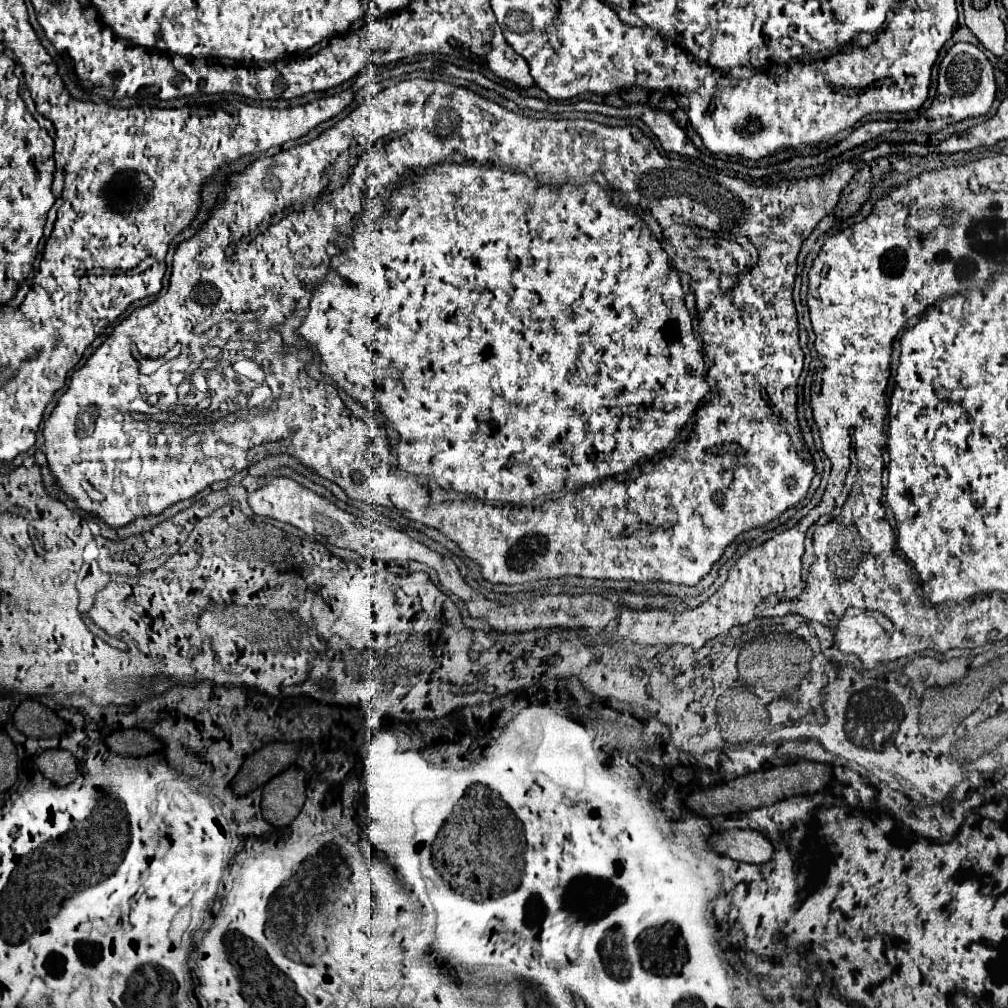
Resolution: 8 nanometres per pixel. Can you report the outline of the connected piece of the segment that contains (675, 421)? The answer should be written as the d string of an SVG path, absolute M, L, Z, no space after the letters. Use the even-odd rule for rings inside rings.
M414 79L414 81L399 80L398 82L393 82L391 84L369 82L366 85L380 86L363 87L360 92L367 94L367 98L363 101L364 103L360 102L358 106L361 103L362 105L360 105L358 109L354 109L354 111L352 111L346 119L342 119L338 125L330 127L328 131L324 131L320 137L316 137L316 139L314 139L314 141L310 141L310 143L304 143L304 145L292 147L292 149L282 151L282 153L278 153L278 155L274 155L274 157L262 157L262 159L256 159L252 165L248 165L248 167L246 167L246 171L242 171L242 173L236 173L236 175L234 175L234 179L232 179L232 187L230 187L230 189L226 189L226 197L224 197L222 205L220 205L220 209L216 209L216 211L212 213L212 217L210 217L210 219L208 219L208 223L200 229L200 233L198 233L198 235L194 235L192 239L188 239L188 241L184 241L184 243L180 243L180 245L178 245L178 249L176 249L176 253L174 253L174 259L172 259L172 277L170 277L168 293L166 293L164 297L158 297L154 303L150 303L150 305L146 305L146 307L142 307L142 309L136 309L136 311L128 317L128 321L122 321L122 323L114 329L114 333L112 333L112 335L108 335L108 339L106 339L106 341L104 341L104 343L102 343L102 345L100 345L100 347L98 347L98 349L88 357L88 361L86 361L80 369L76 369L76 371L72 373L72 379L70 379L68 391L60 397L60 401L58 401L56 409L54 409L54 411L52 411L52 415L46 419L46 425L44 425L46 457L48 457L48 463L50 463L52 473L54 473L54 475L56 475L56 479L58 479L58 485L60 485L68 495L72 495L72 497L76 499L76 505L78 505L78 507L82 507L82 509L86 509L86 511L90 511L90 513L96 513L96 515L98 515L98 517L102 517L110 527L122 527L122 525L128 525L130 521L134 521L134 519L136 519L136 517L140 517L140 515L158 515L158 513L162 513L166 507L170 507L172 503L182 501L182 499L190 499L192 495L200 493L204 487L208 487L208 485L212 485L212 483L216 483L216 481L230 479L234 473L238 473L238 471L242 471L244 467L248 467L248 453L250 453L254 447L258 447L258 445L262 445L262 443L266 443L266 441L288 439L288 441L292 443L292 455L294 455L296 459L300 459L304 465L312 467L312 469L314 469L316 473L320 473L322 477L326 477L326 479L330 479L330 481L334 481L334 483L338 483L338 485L340 485L340 483L344 483L344 491L346 491L346 495L348 495L350 499L364 501L364 503L386 505L386 507L390 507L390 509L396 509L396 511L400 511L400 513L406 513L406 517L410 517L410 519L422 521L424 525L430 525L430 527L434 527L434 529L442 531L448 539L456 541L456 543L460 545L460 549L462 549L470 559L474 559L474 561L482 567L482 577L484 577L486 581L490 581L490 583L506 583L506 585L514 585L514 583L528 583L528 581L534 581L534 579L560 577L560 575L567 574L578 575L578 577L596 577L596 579L670 581L670 583L696 585L696 583L698 583L698 581L700 581L700 579L710 571L712 563L716 563L716 561L720 559L720 555L722 555L724 547L726 547L728 543L732 543L732 541L734 541L734 537L736 537L738 533L742 533L742 531L746 531L746 529L752 529L752 527L758 527L758 525L764 525L764 523L772 521L774 517L782 515L788 507L792 507L792 505L796 505L798 501L802 501L802 499L804 499L804 495L806 495L806 491L808 491L808 487L810 487L810 481L812 481L812 477L814 477L814 463L812 463L812 455L810 455L810 451L808 451L808 449L806 449L806 445L804 445L802 431L800 431L800 427L798 427L798 419L796 419L796 383L798 383L800 371L802 371L802 367L804 367L804 353L802 353L802 349L800 349L800 345L798 345L798 321L796 321L796 309L794 309L794 301L792 301L792 285L794 285L794 277L796 277L796 257L798 257L798 251L800 251L802 243L804 243L804 241L806 241L806 237L812 233L812 229L814 229L814 227L816 227L824 217L832 215L832 211L834 211L834 207L836 207L836 203L838 203L838 199L840 199L840 195L842 195L842 189L844 189L844 187L852 181L852 177L856 175L856 167L858 167L856 163L858 163L858 161L862 161L862 159L864 159L866 163L870 163L870 161L874 161L874 159L878 159L878 157L886 157L886 155L890 155L892 151L896 151L898 147L890 147L888 143L880 143L880 145L876 145L874 149L870 149L870 151L862 153L860 157L856 157L856 159L854 159L854 163L842 163L842 165L838 165L834 171L830 171L830 173L826 173L826 175L810 177L810 179L800 179L800 181L784 181L784 183L780 183L780 185L776 185L776 187L754 187L754 185L748 185L748 183L742 181L742 179L736 176L732 178L728 175L718 175L718 173L716 173L716 175L712 175L712 173L708 173L704 167L698 167L698 165L694 165L694 163L686 163L686 161L680 161L680 159L662 157L662 155L658 153L658 149L656 149L653 143L651 143L651 139L646 137L642 131L634 125L604 127L604 125L598 125L598 123L592 123L592 121L550 121L550 119L540 119L540 121L536 121L536 119L526 119L526 117L514 115L512 111L508 111L508 109L504 109L504 107L496 105L494 101L484 99L484 97L480 97L480 95L476 95L476 93L472 93L472 91L468 91L468 89L464 89L464 87L456 87L456 85L450 85L450 83L442 83L442 81L426 81L426 79ZM344 153L350 153L350 157L352 157L352 159L356 159L356 163L352 163L350 173L346 173L346 175L344 175ZM374 153L376 153L376 173L372 173L372 175L378 175L378 179L382 181L382 185L384 185L384 187L396 188L393 191L387 189L384 193L379 194L382 199L386 198L387 210L383 215L376 217L376 219L369 219L368 200L371 197L371 193L369 193L368 189L368 175L370 175L370 173L366 171L368 167L364 167L364 163L372 163ZM452 153L460 153L462 157L470 157L474 162L464 159L463 162L456 163L452 159L452 156L450 156ZM596 173L602 173L602 175L608 179L610 187L612 187L614 191L620 191L620 193L622 193L622 201L624 201L624 205L626 205L630 211L628 211L628 209L624 209L622 205L612 203L612 201L610 201L610 195L608 195L606 191L602 191L602 189L600 189L600 185L596 185L596 183L588 183L588 185L580 185L580 187L564 185L564 183L574 181L574 179L578 179L578 177L590 177L590 175L596 175ZM366 203L367 207L365 212L358 217L358 211L356 211L356 209L364 209L364 205L366 205ZM646 211L650 211L650 213L652 213L652 217L654 217L662 227L663 240L676 248L676 254L674 257L680 257L680 247L682 246L688 246L691 249L699 249L699 246L702 244L714 243L717 248L717 258L721 268L719 268L719 279L716 278L717 276L714 273L712 275L714 278L708 283L709 285L716 285L716 283L719 285L720 277L723 274L736 276L741 273L741 270L738 270L738 268L725 268L725 252L718 248L716 238L711 237L706 240L700 239L696 234L696 227L700 227L700 229L708 229L708 231L712 231L712 233L714 233L714 231L718 231L718 229L728 227L728 231L732 231L732 235L748 235L748 239L752 239L752 245L758 249L758 263L756 263L756 265L754 265L751 271L748 271L746 275L742 275L740 283L736 283L736 287L734 287L732 291L726 291L726 293L728 293L726 297L724 297L724 295L718 295L720 291L708 291L708 293L714 293L714 295L696 295L696 319L698 319L698 333L700 333L702 343L704 343L704 355L710 359L710 363L714 361L714 365L710 365L710 369L708 369L708 379L714 379L714 381L716 381L716 397L714 397L714 399L710 399L710 401L706 401L704 405L700 405L700 403L702 403L704 395L710 391L710 387L708 387L708 383L706 383L706 379L704 379L704 357L702 357L702 347L700 347L698 339L696 339L696 337L694 337L694 333L692 333L692 315L690 315L690 311L688 311L688 309L686 309L686 305L684 305L684 291L682 291L682 285L680 285L680 277L678 277L678 273L670 267L670 263L668 263L668 255L664 253L664 249L660 247L660 243L650 235L648 227L644 227L644 225L642 225L642 221L640 221L640 217L636 215L636 213L646 213ZM352 219L356 221L353 232L349 235L342 235L342 233L338 231L338 227L342 227L342 225L346 225L346 223L352 223ZM342 241L344 241L344 251L342 251L340 255L336 255L336 245L338 245L338 247L342 247ZM320 281L322 281L322 283L320 283L320 285L316 285L316 291L312 291L311 295L312 286ZM295 330L302 339L306 339L308 343L312 343L312 345L316 347L316 351L320 353L320 359L322 359L322 361L320 361L320 369L324 371L324 375L326 375L326 379L328 379L328 381L336 383L336 385L338 385L340 389L344 389L348 395L358 397L362 403L368 403L370 407L380 407L380 409L382 409L382 413L388 417L388 423L390 423L392 427L396 427L396 431L398 431L398 435L400 435L400 443L398 443L398 467L400 467L400 469L404 469L404 471L408 471L408 473L412 473L412 475L432 475L440 487L444 487L444 489L454 489L454 491L462 491L462 493L474 495L474 497L478 497L478 499L474 499L474 501L472 501L472 499L462 499L462 501L454 501L454 503L432 503L432 499L430 499L430 489L428 489L426 485L412 483L412 475L408 475L408 477L406 477L406 473L404 473L404 471L400 471L400 469L396 469L396 467L394 467L394 463L392 463L392 447L390 447L390 439L388 439L388 433L386 433L386 427L384 427L382 419L373 419L367 411L362 411L362 406L359 406L359 403L356 402L356 400L347 396L342 391L340 391L340 395L338 395L338 389L336 389L332 383L321 381L323 379L323 375L319 372L318 363L310 363L310 357L312 357L312 355L310 355L310 347L308 347L308 345L297 345ZM226 339L230 339L231 344L233 344L233 342L236 344L237 342L238 345L236 345L236 347L238 347L238 349L250 349L250 347L254 347L254 351L256 351L258 359L266 359L266 361L268 361L268 367L264 367L264 371L266 371L266 379L264 379L264 383L266 383L266 385L260 385L253 389L252 396L249 397L248 409L238 409L238 411L234 411L234 413L228 413L228 415L224 415L222 419L218 419L218 421L214 421L214 423L196 423L196 425L180 427L176 433L170 433L170 435L166 435L166 433L156 433L156 435L152 435L152 433L148 433L148 431L130 431L130 433L122 431L121 415L123 415L123 412L128 412L130 402L140 396L140 387L144 386L147 388L150 387L149 385L151 385L151 387L152 385L156 385L156 396L159 397L160 394L162 394L162 397L159 397L159 402L164 403L165 401L168 401L170 404L171 401L171 405L174 404L177 401L177 388L173 387L170 383L170 369L188 368L193 360L196 360L197 358L197 348L203 347L213 348L213 358L204 360L201 363L201 368L212 368L222 357L222 354L216 354L216 348L222 349L225 347ZM178 342L181 345L181 354L178 357L166 361L155 374L143 375L140 373L138 363L136 363L136 359L134 359L134 355L132 355L134 351L138 351L138 353L142 353L142 355L148 355L148 357L158 357L158 355L166 353L170 347L174 347ZM344 355L348 355L348 375L344 375ZM694 411L696 411L696 425L688 431L688 437L686 437L686 439L682 439L682 441L678 443L676 451L673 451L670 455L668 455L668 453L664 453L658 461L654 461L654 459L652 459L652 463L644 463L644 461L648 461L654 453L660 453L660 451L668 449L668 445L676 439L676 433L678 433L686 423L690 423L690 421L692 421ZM374 445L376 445L376 457L378 457L378 461L380 461L376 469L374 469L374 467L370 467L370 463L368 463L368 461L370 461L371 457L366 454L370 453L370 451L374 449ZM634 463L644 463L644 465L640 467L640 477L636 477L634 481L618 483L618 481L614 481L614 479L606 479L606 481L604 481L604 483L600 483L600 485L590 485L590 483L600 481L600 479L604 479L604 477L614 477L614 475L618 475L618 473L624 473L624 471L628 471ZM84 481L88 481L90 485L94 485L94 489L102 495L102 499L100 499L100 501L92 499L92 497L86 493L86 489L84 489L84 485L82 485ZM582 485L590 485L590 487L588 487L588 489L574 491L574 493L566 493L562 499L546 499L540 507L528 509L534 497L542 497L542 495L558 493L558 491L560 491L560 489L564 489L564 487L566 487L566 489L572 489L572 487L582 487ZM642 523L646 523L646 527L658 527L658 529L638 529Z

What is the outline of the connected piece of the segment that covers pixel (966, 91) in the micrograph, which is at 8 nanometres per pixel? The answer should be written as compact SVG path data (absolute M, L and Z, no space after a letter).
M956 43L950 47L940 63L940 73L938 73L938 87L936 87L936 97L932 105L914 121L904 123L904 129L912 133L938 133L946 129L952 123L964 121L964 119L974 119L982 117L988 113L992 101L996 95L996 83L994 83L994 67L972 43Z

